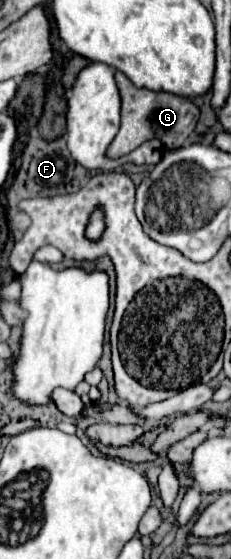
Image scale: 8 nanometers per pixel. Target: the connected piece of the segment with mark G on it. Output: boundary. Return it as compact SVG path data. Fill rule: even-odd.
M115 72L115 80L119 86L123 104L121 104L121 130L109 146L111 158L121 158L133 152L143 142L153 140L153 138L161 140L167 148L183 146L183 142L193 132L199 120L199 108L191 100L169 94L169 92L151 92L145 88L135 88L133 82L123 72Z

